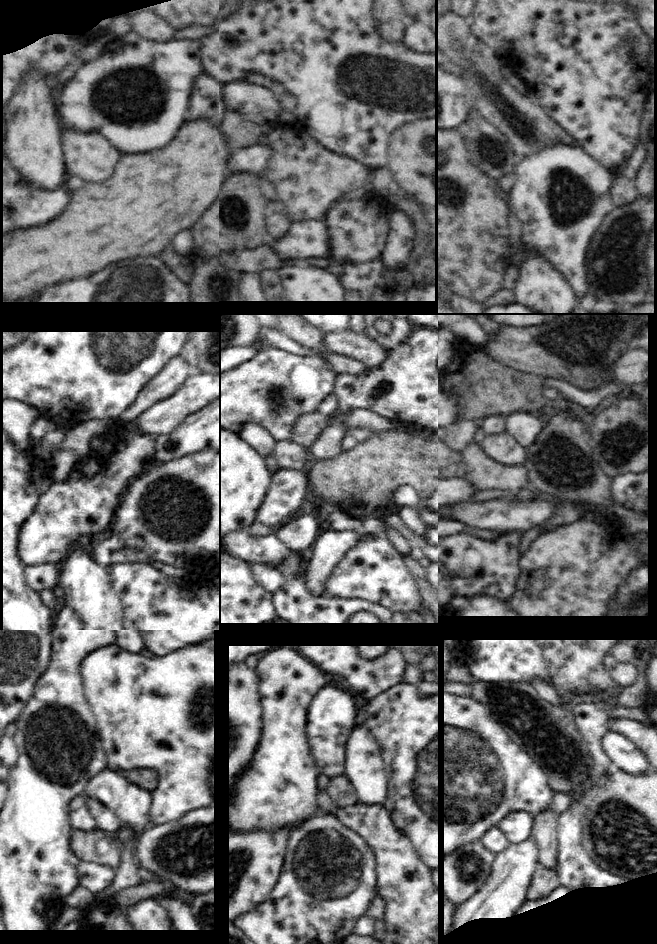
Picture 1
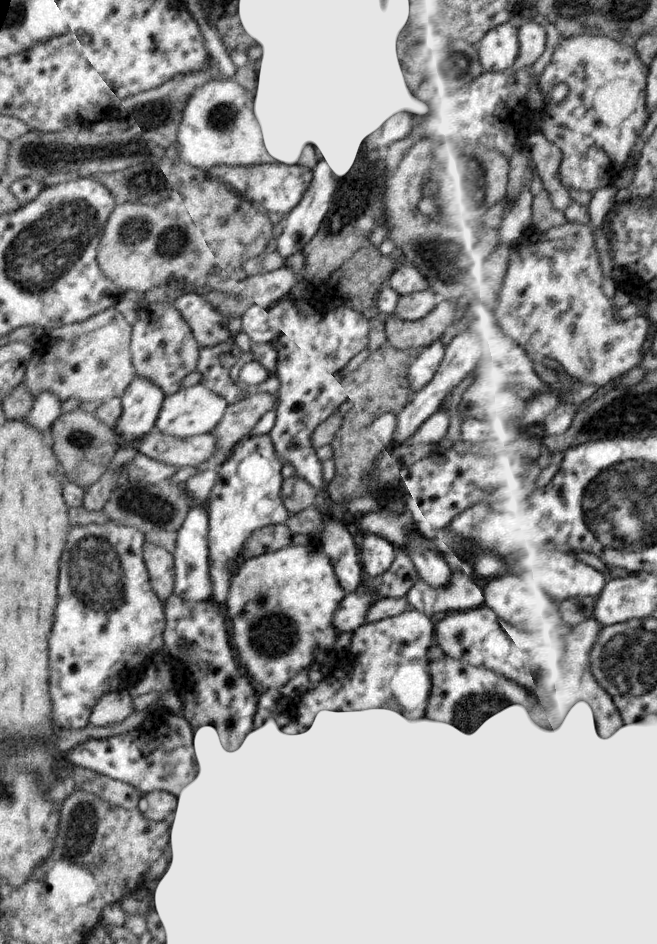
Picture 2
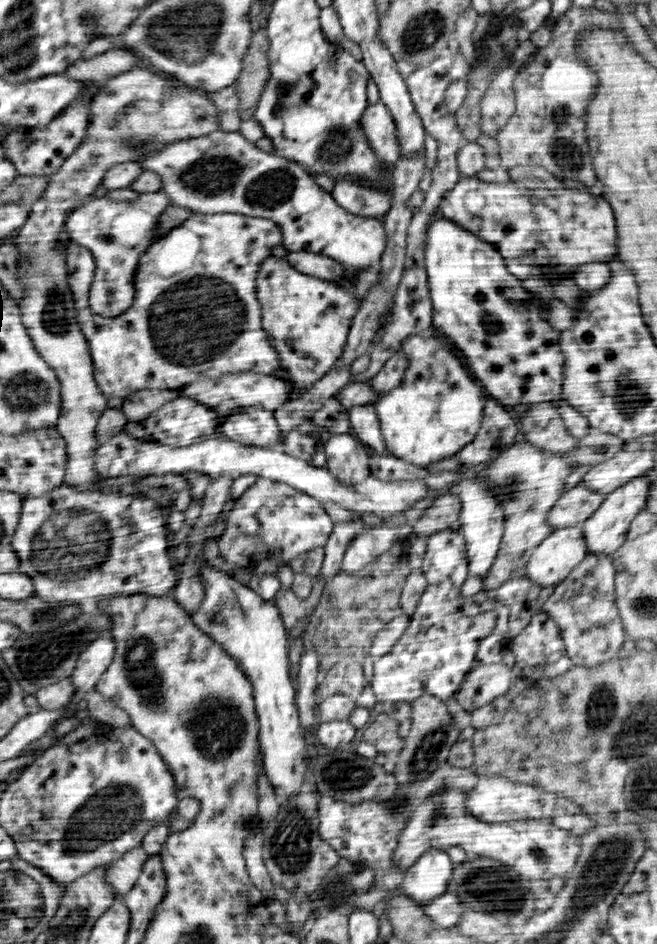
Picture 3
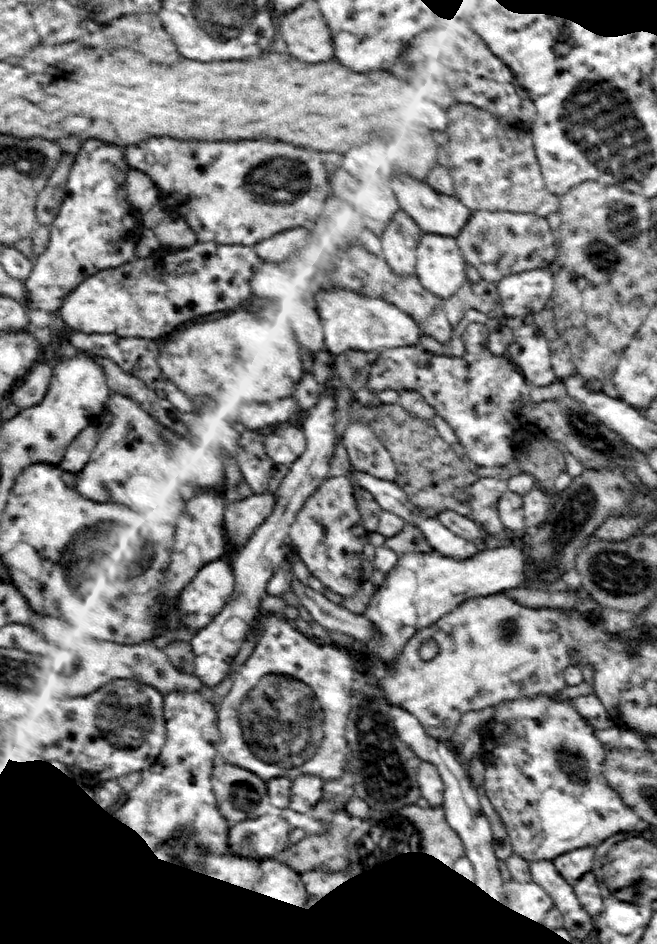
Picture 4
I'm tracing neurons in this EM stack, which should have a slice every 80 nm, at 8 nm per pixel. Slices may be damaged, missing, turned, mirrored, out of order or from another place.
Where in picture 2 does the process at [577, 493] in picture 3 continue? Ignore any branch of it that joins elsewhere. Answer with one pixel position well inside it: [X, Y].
[180, 452]

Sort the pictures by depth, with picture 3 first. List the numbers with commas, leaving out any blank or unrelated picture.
3, 4, 2, 1

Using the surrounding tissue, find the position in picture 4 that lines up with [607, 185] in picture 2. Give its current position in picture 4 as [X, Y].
[602, 711]

